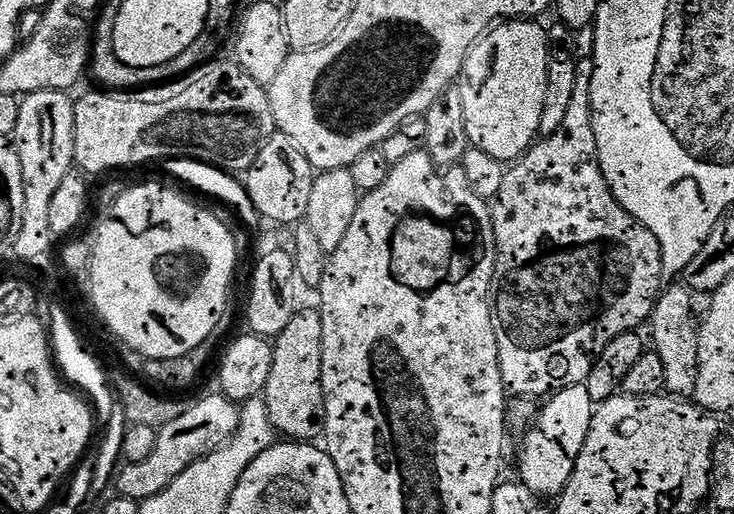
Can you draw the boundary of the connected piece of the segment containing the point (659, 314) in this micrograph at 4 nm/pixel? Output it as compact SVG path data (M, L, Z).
M687 287L672 288L661 291L656 308L652 311L650 329L652 328L651 347L662 358L662 367L666 370L664 387L673 397L695 397L698 386L698 316L692 313L693 293Z

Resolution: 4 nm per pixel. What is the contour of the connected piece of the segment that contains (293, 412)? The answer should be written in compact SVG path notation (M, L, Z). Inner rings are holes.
M315 307L298 310L290 318L290 326L275 337L272 350L270 378L263 390L263 398L270 410L270 422L281 437L292 442L316 442L324 435L326 410L322 386L322 318Z

